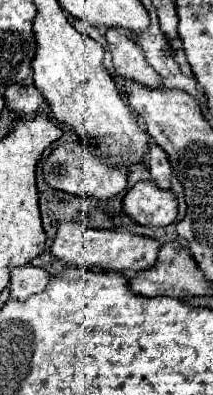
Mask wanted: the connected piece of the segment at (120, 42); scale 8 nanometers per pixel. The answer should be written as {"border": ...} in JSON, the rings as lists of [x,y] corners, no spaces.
{"border":[[[109,29],[105,33],[105,39],[109,43],[109,49],[113,55],[113,67],[117,75],[131,79],[135,83],[143,83],[145,87],[163,85],[161,75],[147,63],[143,49],[131,37]]]}

